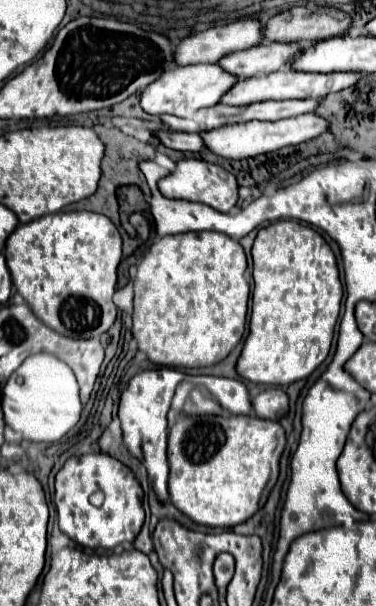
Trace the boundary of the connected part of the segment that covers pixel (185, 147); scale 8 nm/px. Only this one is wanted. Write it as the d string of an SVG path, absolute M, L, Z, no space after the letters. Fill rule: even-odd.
M166 129L166 131L158 131L156 135L160 137L160 141L162 141L166 147L176 149L176 151L190 151L190 153L206 151L204 139L200 139L198 133L180 133L180 131Z

